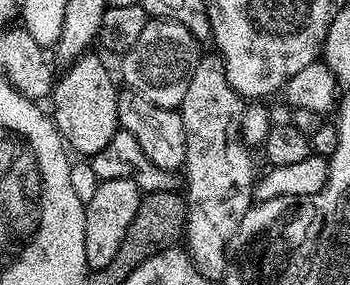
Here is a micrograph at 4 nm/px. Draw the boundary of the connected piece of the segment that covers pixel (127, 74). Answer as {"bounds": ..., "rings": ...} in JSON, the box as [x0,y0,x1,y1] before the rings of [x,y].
{"bounds":[122,18,201,107],"rings":[[[164,18],[148,20],[137,42],[122,55],[123,82],[128,91],[139,94],[155,106],[178,107],[183,101],[189,80],[197,72],[201,43],[187,28]]]}

